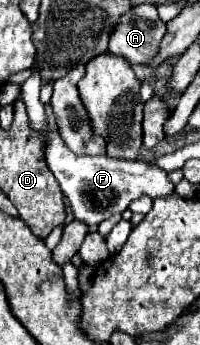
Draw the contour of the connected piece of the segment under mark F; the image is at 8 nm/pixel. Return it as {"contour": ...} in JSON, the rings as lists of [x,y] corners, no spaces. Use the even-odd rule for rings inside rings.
{"contour":[[[31,74],[21,86],[17,100],[23,100],[29,116],[29,126],[35,132],[41,132],[47,136],[45,140],[45,162],[53,176],[57,178],[63,196],[67,196],[71,212],[75,220],[87,224],[87,226],[99,226],[103,220],[111,218],[111,214],[121,214],[127,210],[127,206],[139,198],[139,194],[151,194],[151,198],[163,198],[175,190],[175,186],[169,182],[167,172],[141,160],[123,160],[123,158],[109,158],[109,156],[75,156],[65,142],[59,138],[59,134],[49,126],[45,106],[39,100],[39,88],[41,78],[39,74]]]}

